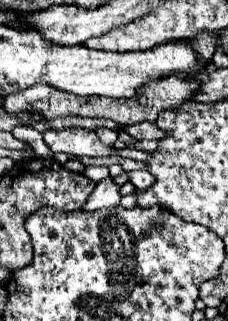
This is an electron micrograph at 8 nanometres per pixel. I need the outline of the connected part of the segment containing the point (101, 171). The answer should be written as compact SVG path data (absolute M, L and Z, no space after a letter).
M86 166L84 174L86 174L90 180L100 182L100 180L104 180L104 178L108 176L108 168L106 168L106 166Z

